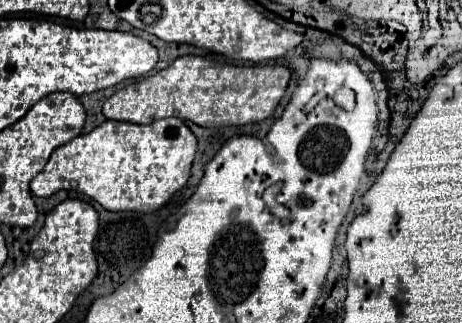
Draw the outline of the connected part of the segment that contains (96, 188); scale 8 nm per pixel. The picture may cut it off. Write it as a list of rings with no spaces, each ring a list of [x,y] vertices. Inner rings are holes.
[[[177,117],[151,125],[105,121],[91,133],[57,147],[43,171],[33,177],[31,191],[37,197],[51,197],[59,189],[67,189],[91,197],[107,211],[153,213],[187,183],[195,151],[195,135]]]

